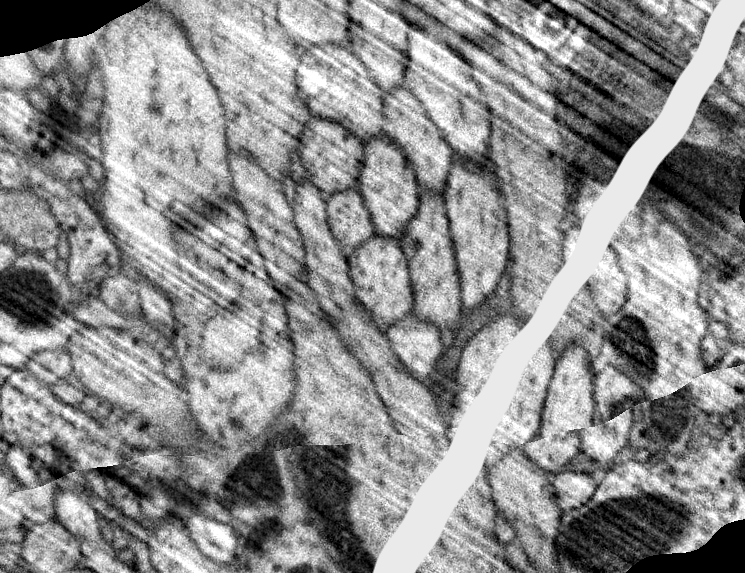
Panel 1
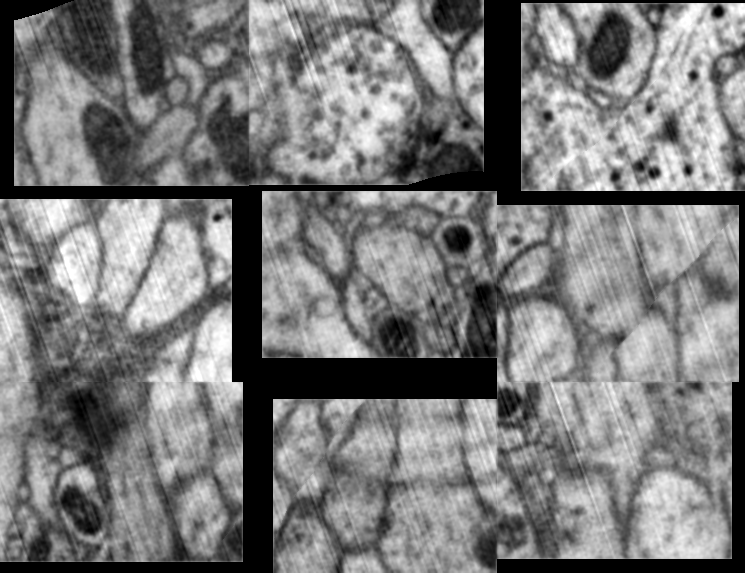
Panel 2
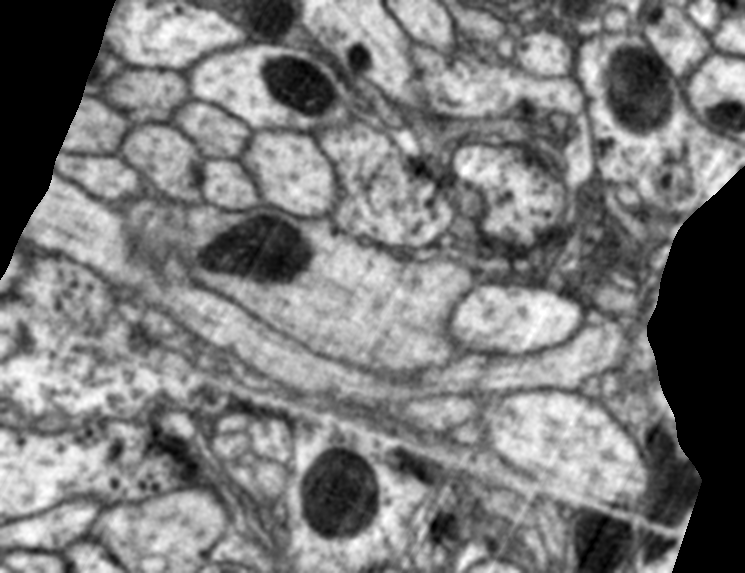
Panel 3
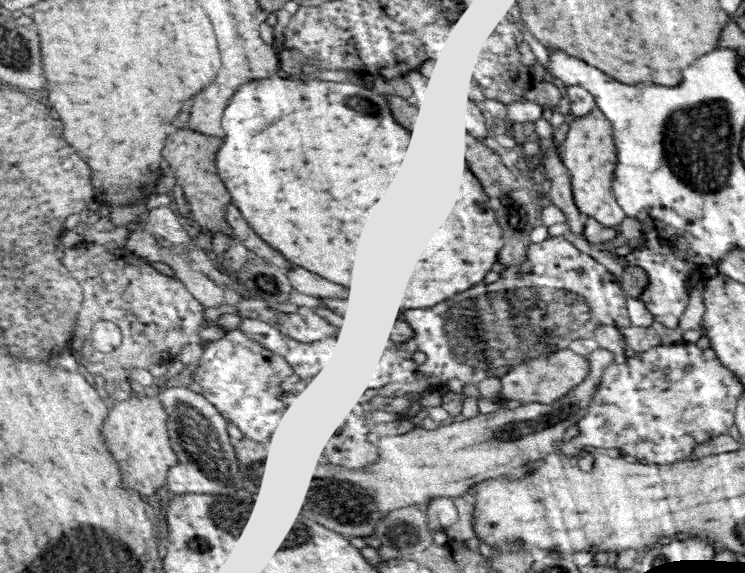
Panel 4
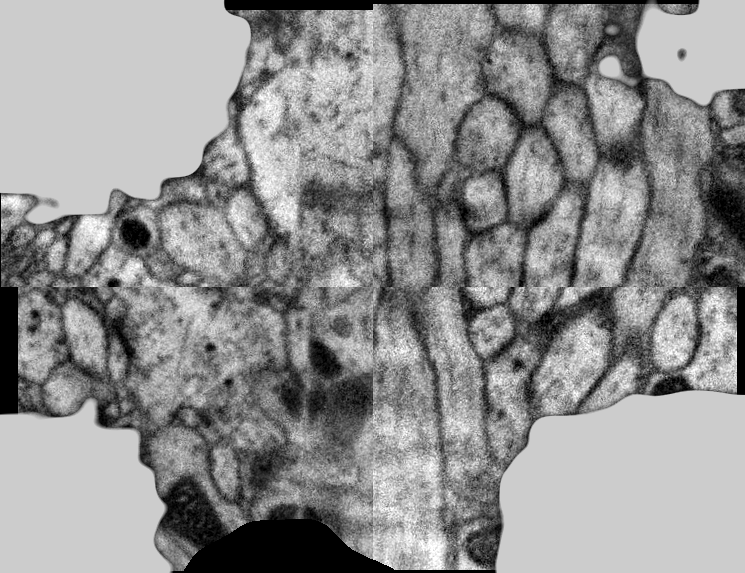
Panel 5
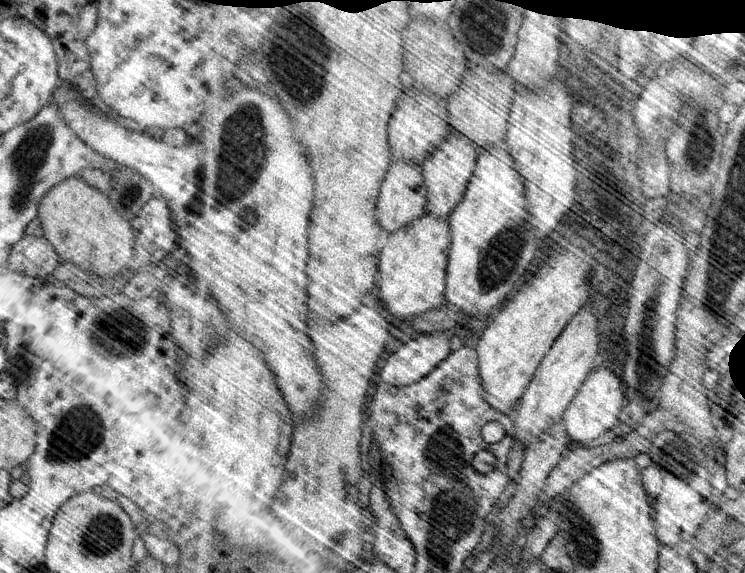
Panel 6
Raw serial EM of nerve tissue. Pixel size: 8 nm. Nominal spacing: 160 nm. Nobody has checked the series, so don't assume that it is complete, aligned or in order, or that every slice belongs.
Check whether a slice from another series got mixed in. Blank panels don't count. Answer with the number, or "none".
4

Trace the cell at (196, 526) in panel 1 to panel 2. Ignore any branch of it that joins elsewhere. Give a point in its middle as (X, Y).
(561, 41)

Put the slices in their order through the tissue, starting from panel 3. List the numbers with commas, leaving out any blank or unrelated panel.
3, 6, 2, 5, 1

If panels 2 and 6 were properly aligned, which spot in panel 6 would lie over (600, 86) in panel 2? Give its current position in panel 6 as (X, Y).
(108, 509)

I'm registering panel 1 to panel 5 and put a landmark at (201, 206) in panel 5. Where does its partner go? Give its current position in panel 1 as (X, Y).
(91, 313)

